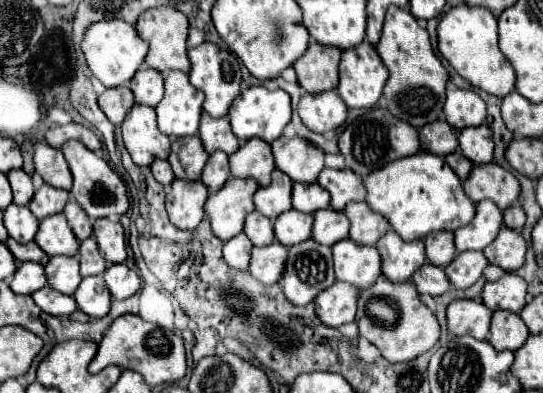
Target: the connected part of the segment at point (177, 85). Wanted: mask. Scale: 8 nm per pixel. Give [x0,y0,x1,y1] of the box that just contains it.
[156,70,204,136]

